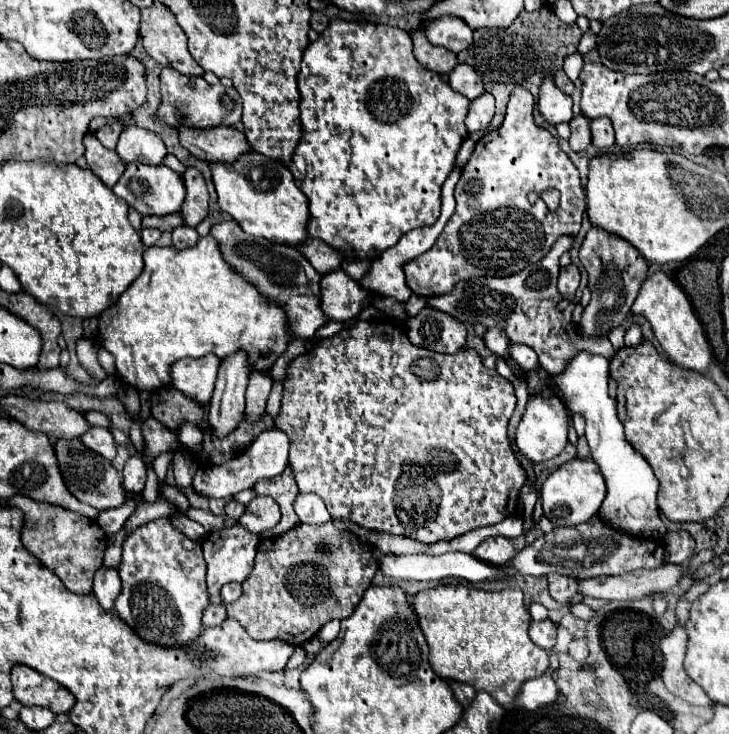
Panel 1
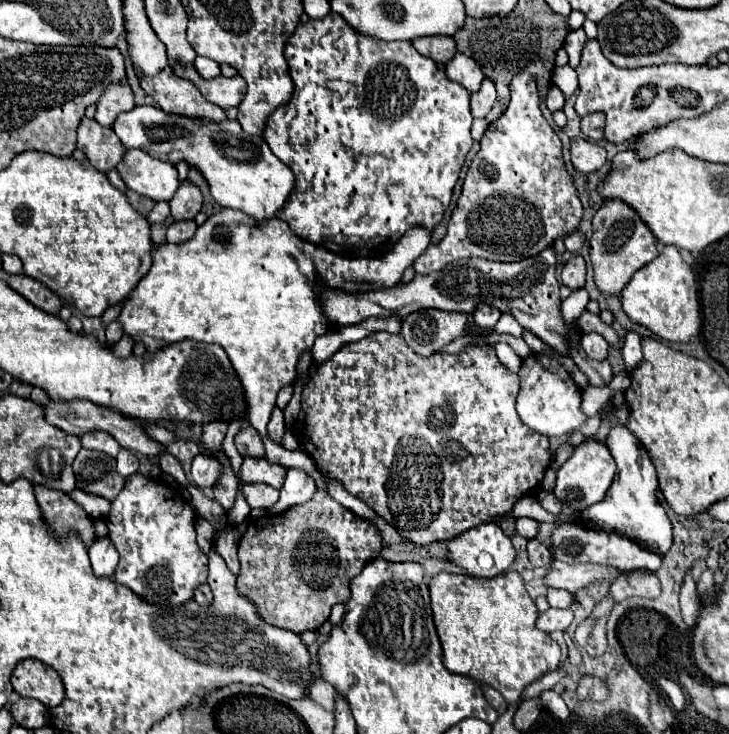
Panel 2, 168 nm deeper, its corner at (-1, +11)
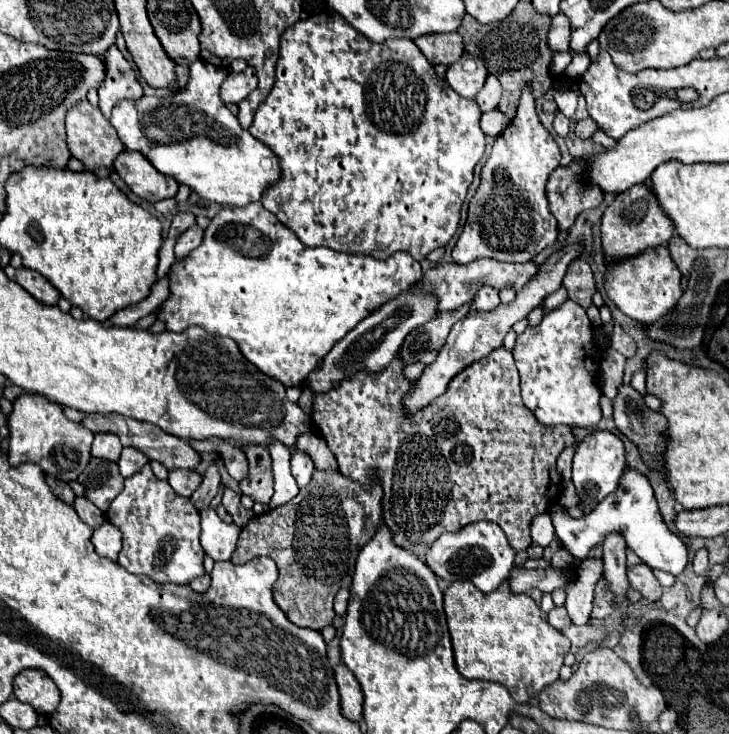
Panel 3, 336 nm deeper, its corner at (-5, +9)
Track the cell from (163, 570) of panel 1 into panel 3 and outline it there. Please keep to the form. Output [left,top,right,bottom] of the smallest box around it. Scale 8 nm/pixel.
[106,464,204,584]

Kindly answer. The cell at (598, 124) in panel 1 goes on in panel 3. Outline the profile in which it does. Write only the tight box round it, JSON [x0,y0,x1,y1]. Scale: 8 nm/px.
[574,118,598,138]

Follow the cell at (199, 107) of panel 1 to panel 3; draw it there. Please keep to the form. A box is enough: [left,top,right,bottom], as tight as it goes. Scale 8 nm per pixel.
[222,66,258,104]

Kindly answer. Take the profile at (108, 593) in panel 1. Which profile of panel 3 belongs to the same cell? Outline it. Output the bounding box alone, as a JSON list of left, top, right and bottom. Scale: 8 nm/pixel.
[92,520,122,560]

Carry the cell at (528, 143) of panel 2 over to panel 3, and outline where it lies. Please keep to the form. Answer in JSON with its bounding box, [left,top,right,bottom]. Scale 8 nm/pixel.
[452,86,558,264]

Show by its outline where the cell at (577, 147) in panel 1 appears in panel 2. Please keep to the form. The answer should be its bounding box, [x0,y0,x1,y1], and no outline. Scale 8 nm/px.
[572,138,606,172]

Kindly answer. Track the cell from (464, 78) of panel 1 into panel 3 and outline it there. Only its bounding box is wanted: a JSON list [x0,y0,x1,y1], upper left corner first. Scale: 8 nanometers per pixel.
[446,54,488,98]

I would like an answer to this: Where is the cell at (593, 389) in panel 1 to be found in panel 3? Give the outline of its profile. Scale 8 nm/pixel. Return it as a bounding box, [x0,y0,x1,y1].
[550,470,688,576]

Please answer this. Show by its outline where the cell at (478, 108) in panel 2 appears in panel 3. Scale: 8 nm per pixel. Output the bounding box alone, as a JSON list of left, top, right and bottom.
[476,74,502,112]

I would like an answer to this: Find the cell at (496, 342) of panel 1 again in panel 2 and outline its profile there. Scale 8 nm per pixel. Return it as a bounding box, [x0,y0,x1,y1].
[474,304,500,332]

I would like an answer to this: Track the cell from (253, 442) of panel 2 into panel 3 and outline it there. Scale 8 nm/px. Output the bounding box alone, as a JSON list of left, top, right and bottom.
[240,446,274,502]

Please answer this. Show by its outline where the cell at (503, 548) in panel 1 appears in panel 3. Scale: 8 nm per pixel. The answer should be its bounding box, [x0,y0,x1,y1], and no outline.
[426,522,516,592]

